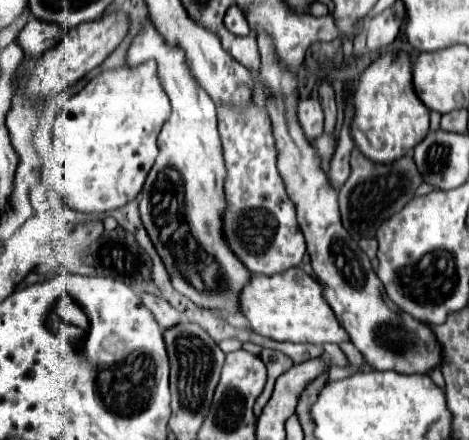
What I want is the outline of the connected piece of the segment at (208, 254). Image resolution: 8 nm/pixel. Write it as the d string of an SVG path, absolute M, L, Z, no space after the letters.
M150 19L142 23L140 33L134 37L128 53L126 53L126 67L138 67L146 61L156 61L158 65L158 79L170 99L172 113L166 119L160 137L158 137L158 159L148 173L148 179L142 189L142 201L140 201L140 217L144 221L144 227L160 253L172 285L176 291L180 291L184 297L192 299L200 307L208 307L214 311L226 309L232 313L238 313L238 295L240 289L250 279L250 271L234 257L234 253L228 249L224 237L222 237L222 211L224 211L224 159L222 159L222 145L216 129L216 105L198 87L198 81L194 79L190 65L186 63L186 55L180 47L174 47L166 43L166 37L154 27Z

